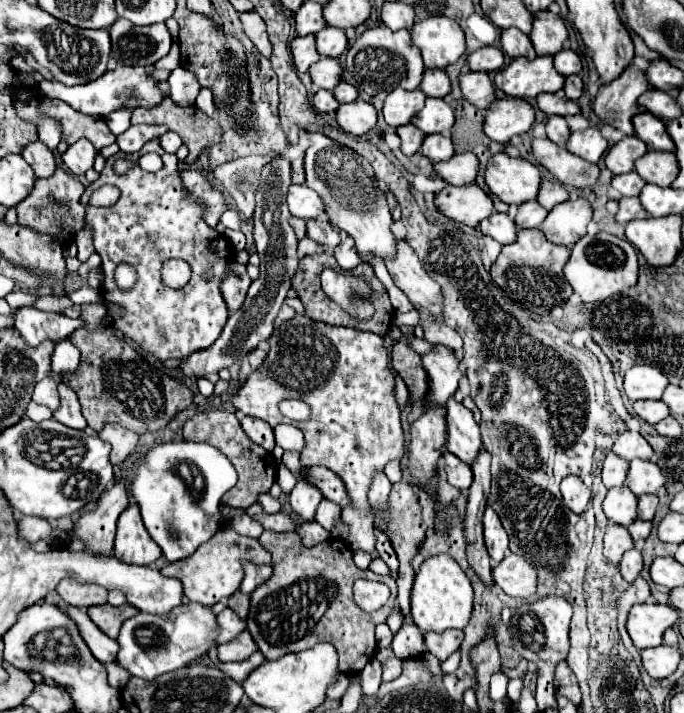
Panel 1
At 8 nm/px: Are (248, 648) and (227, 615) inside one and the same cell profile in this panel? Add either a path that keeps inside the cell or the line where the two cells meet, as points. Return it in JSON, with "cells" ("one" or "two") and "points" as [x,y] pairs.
{"cells":"two","points":[[216,645],[221,645],[230,642],[231,640],[234,640],[243,630],[246,629]]}

